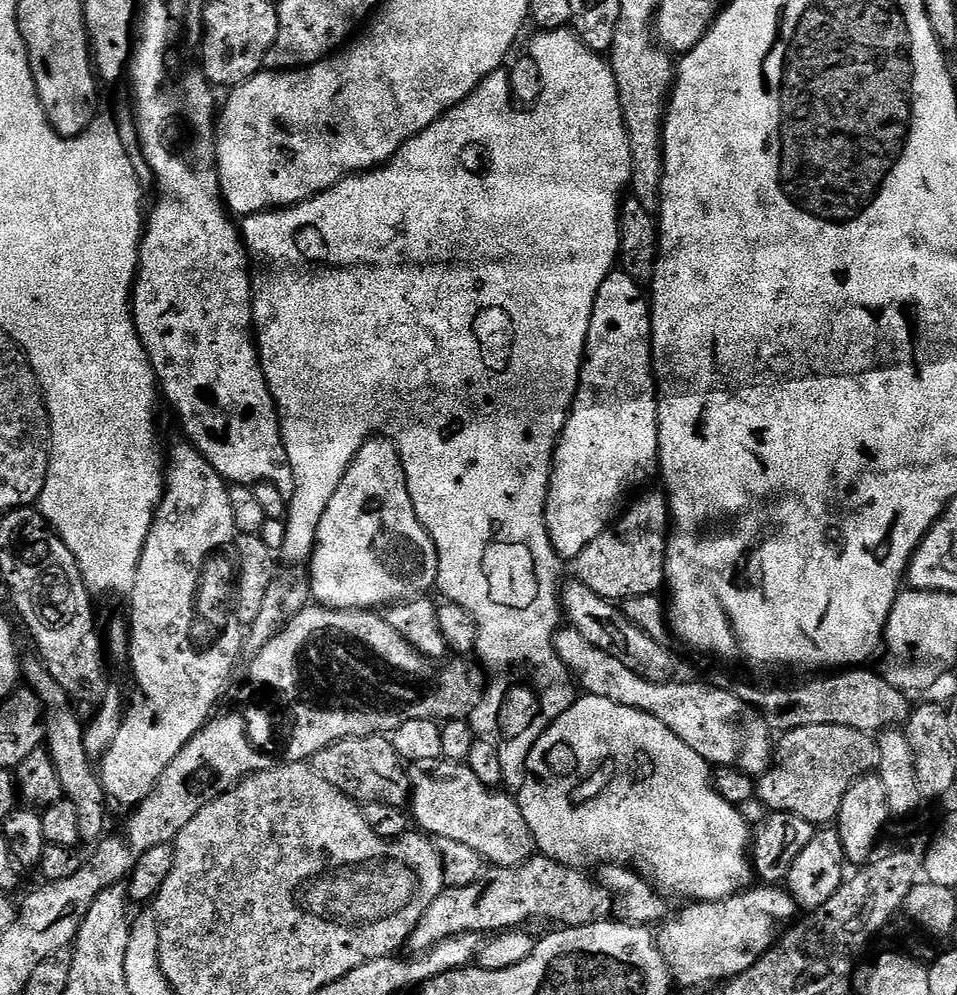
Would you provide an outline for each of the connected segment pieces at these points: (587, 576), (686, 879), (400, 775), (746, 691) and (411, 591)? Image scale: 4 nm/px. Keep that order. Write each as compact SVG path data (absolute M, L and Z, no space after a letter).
M657 490L646 493L637 504L630 504L623 509L619 519L609 524L605 532L598 534L590 546L574 557L575 579L590 586L594 594L613 602L636 595L656 594L665 585L664 559L668 556L668 533L672 522L668 497L663 491Z
M581 695L572 701L565 712L553 720L552 724L538 738L536 745L530 750L528 761L524 767L524 781L518 790L518 803L522 810L522 818L526 818L526 826L530 826L530 834L536 840L539 855L548 856L560 864L588 866L584 864L623 864L643 876L657 892L665 897L677 896L680 902L703 902L706 900L725 900L743 892L753 883L754 873L748 855L750 846L750 827L737 805L731 804L716 792L713 784L713 773L707 761L699 757L686 746L677 734L651 716L649 712L634 710L630 706L618 706L618 702L609 702L607 698Z
M387 735L359 736L334 742L314 754L310 767L317 772L330 786L338 786L342 794L351 800L369 804L370 802L386 802L390 806L404 808L410 796L410 780L403 772L400 756L394 750L391 739Z
M864 666L816 674L805 684L776 684L773 688L755 688L752 684L732 684L731 691L760 712L773 733L783 734L802 726L850 726L869 734L907 725L914 707L909 693L890 686L887 675L867 672Z
M377 434L367 437L361 443L360 449L356 451L354 462L350 462L350 466L346 470L346 474L342 478L338 490L334 490L334 498L330 498L330 506L326 506L326 510L320 515L316 544L313 546L310 557L310 575L312 578L312 600L317 605L325 608L383 610L389 604L399 604L401 600L423 597L425 594L428 594L428 591L433 591L436 588L436 579L438 578L438 550L414 510L414 502L410 498L410 490L406 486L406 474L400 461L400 455L394 446L394 442L389 440L387 436Z

